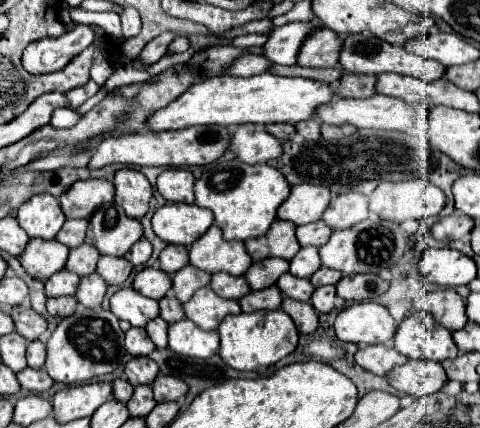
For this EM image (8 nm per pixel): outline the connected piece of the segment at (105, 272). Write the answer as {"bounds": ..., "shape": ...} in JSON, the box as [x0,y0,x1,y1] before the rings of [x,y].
{"bounds":[97,256,133,286],"shape":[[[101,256],[97,262],[97,272],[103,276],[107,284],[115,284],[115,286],[121,286],[129,278],[131,270],[133,266],[125,258]]]}

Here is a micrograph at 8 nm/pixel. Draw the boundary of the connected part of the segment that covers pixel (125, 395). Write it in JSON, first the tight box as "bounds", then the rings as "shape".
{"bounds":[113,380,133,402],"shape":[[[115,380],[113,382],[113,396],[119,400],[119,402],[127,402],[133,394],[133,386],[127,382],[127,380]]]}

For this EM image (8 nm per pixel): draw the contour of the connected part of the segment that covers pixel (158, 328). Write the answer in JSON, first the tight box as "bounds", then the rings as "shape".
{"bounds":[145,316,169,348],"shape":[[[157,316],[155,320],[151,320],[151,322],[145,326],[149,338],[153,340],[153,344],[155,344],[157,348],[167,348],[167,328],[169,328],[169,324],[167,324],[161,316]]]}

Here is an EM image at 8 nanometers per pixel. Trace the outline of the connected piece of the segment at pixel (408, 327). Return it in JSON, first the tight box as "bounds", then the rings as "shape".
{"bounds":[395,312,459,362],"shape":[[[427,312],[407,316],[395,332],[395,348],[407,358],[443,362],[459,354],[451,332],[439,326]]]}

